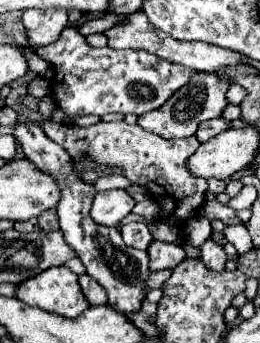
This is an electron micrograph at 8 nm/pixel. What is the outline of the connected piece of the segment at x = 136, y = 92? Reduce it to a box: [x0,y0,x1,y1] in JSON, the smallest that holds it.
[36,27,194,125]

